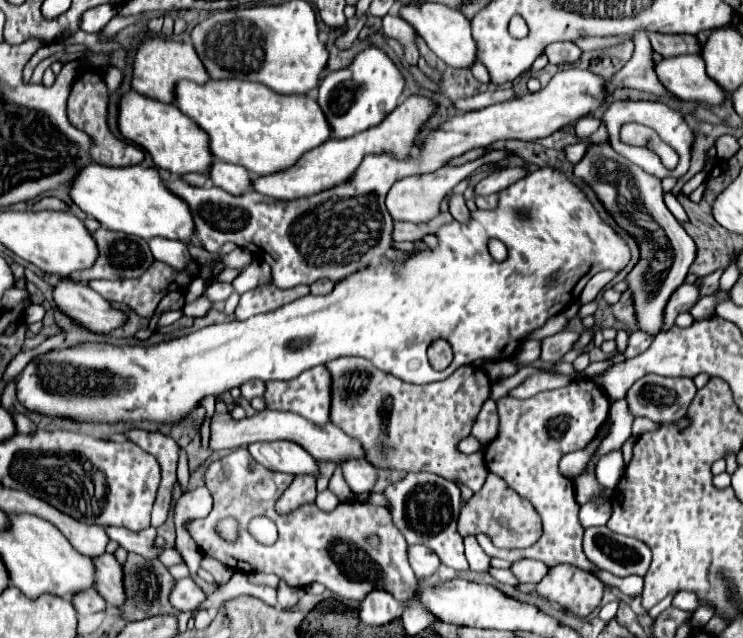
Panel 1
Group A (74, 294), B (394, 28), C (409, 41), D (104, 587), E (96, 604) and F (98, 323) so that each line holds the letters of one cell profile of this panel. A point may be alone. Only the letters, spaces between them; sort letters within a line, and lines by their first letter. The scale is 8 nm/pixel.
A F
B C
D
E

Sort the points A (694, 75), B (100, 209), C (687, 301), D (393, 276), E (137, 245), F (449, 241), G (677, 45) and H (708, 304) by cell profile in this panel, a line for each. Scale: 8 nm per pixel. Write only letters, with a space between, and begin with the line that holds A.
A
B
C
D F
E
G
H

